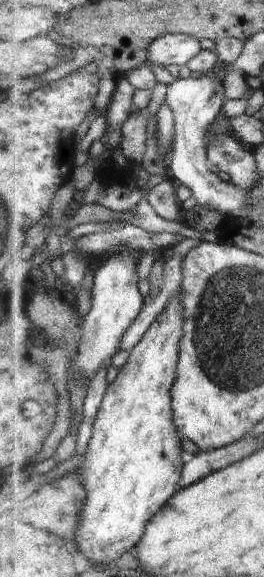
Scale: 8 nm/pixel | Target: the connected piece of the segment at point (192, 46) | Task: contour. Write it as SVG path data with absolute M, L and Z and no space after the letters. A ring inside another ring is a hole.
M190 34L161 35L149 49L149 62L164 67L188 66L189 61L202 49L200 41Z

